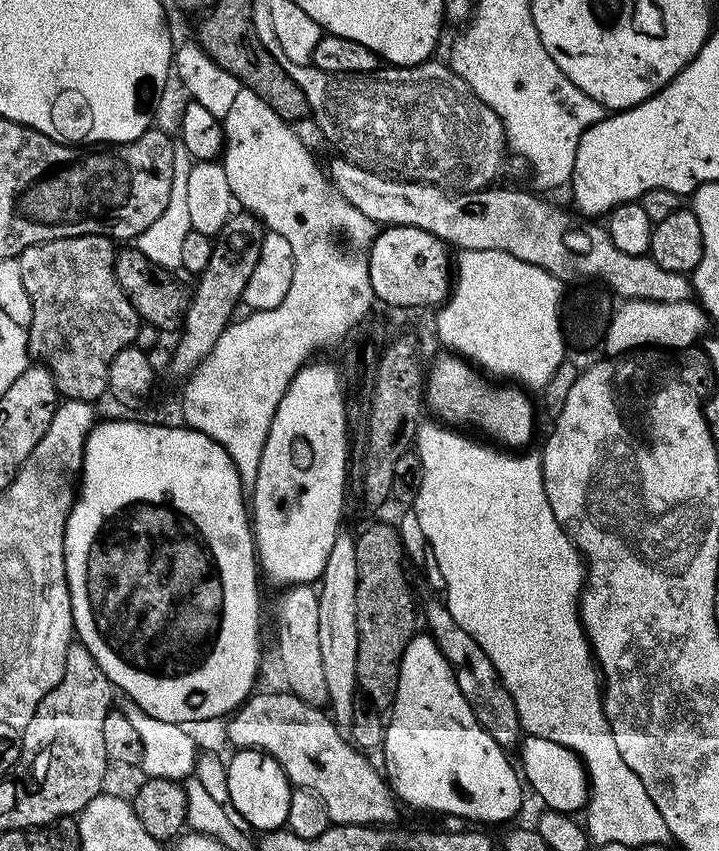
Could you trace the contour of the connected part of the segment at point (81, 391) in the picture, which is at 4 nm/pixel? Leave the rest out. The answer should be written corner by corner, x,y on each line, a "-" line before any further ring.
67,236
30,246
18,257
22,266
22,283
30,294
34,314
30,318
28,355
50,370
56,380
57,393
64,400
96,402
108,390
108,371
118,350
135,345
142,323
140,315
130,306
116,277
117,245
106,236

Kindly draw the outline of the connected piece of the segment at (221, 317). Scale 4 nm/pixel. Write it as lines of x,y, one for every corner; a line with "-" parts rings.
236,210
228,217
222,230
216,233
212,241
212,253
206,270
199,273
196,292
191,293
188,309
184,315
184,325
179,329
180,341
172,352
172,372
176,376
191,377
196,368
214,350
214,342
227,330
234,319
232,311
236,303
241,303
246,282
258,266
260,244
264,241
266,227
259,217
245,210

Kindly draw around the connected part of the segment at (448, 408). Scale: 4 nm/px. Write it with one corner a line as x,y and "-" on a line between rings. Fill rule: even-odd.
443,354
432,364
432,369
426,372
426,408
432,411
437,421
451,426
456,430
472,430
477,428
481,437
495,442
508,450
520,450
532,440
532,431
536,428
536,412
532,409
532,400
527,391
520,386
504,386
495,388
493,381
487,375
481,374
463,356

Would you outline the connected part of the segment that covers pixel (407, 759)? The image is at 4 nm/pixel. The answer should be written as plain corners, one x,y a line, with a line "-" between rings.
427,634
413,636
402,654
402,666
400,667
400,677
398,678
398,686
396,687
396,701
392,703
390,715
392,717
387,717
384,729
382,745
384,764
382,763
382,771
385,777
387,777
388,785
392,788
393,796
396,797
401,805
409,804
410,807
421,808
424,812
445,812
448,816
461,816
464,820
477,820
480,823
477,825
480,826
488,826
484,824
500,824
503,820
512,820
519,814
520,807
524,804
524,792
526,796
526,788
522,783
522,776
518,771
517,765
513,761
512,765
508,761
509,753
505,749
500,748
498,742
494,742
494,738
490,738
490,734
486,734
486,730
482,730
478,718
474,718
470,706
466,706
466,698
462,698
462,690
458,690
458,682
446,662
446,658
442,658
442,650
438,650
438,646
432,641
431,636

